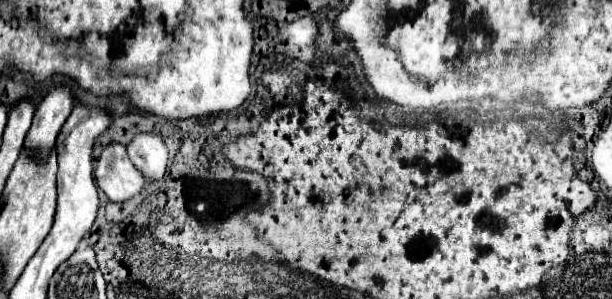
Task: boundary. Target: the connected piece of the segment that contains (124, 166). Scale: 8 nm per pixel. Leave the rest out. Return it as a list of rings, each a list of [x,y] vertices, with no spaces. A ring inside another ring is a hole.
[[[110,144],[104,148],[102,156],[98,158],[94,176],[98,188],[110,198],[110,202],[116,204],[124,204],[144,188],[144,180],[128,160],[126,148],[122,144]]]

